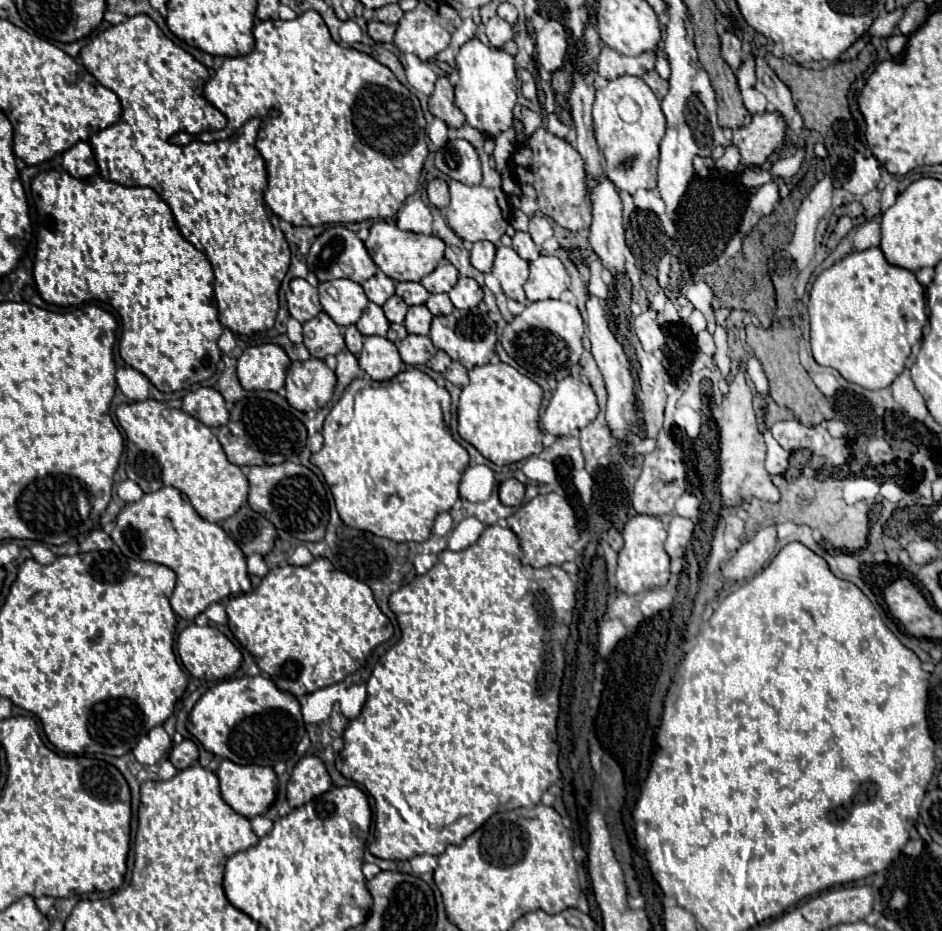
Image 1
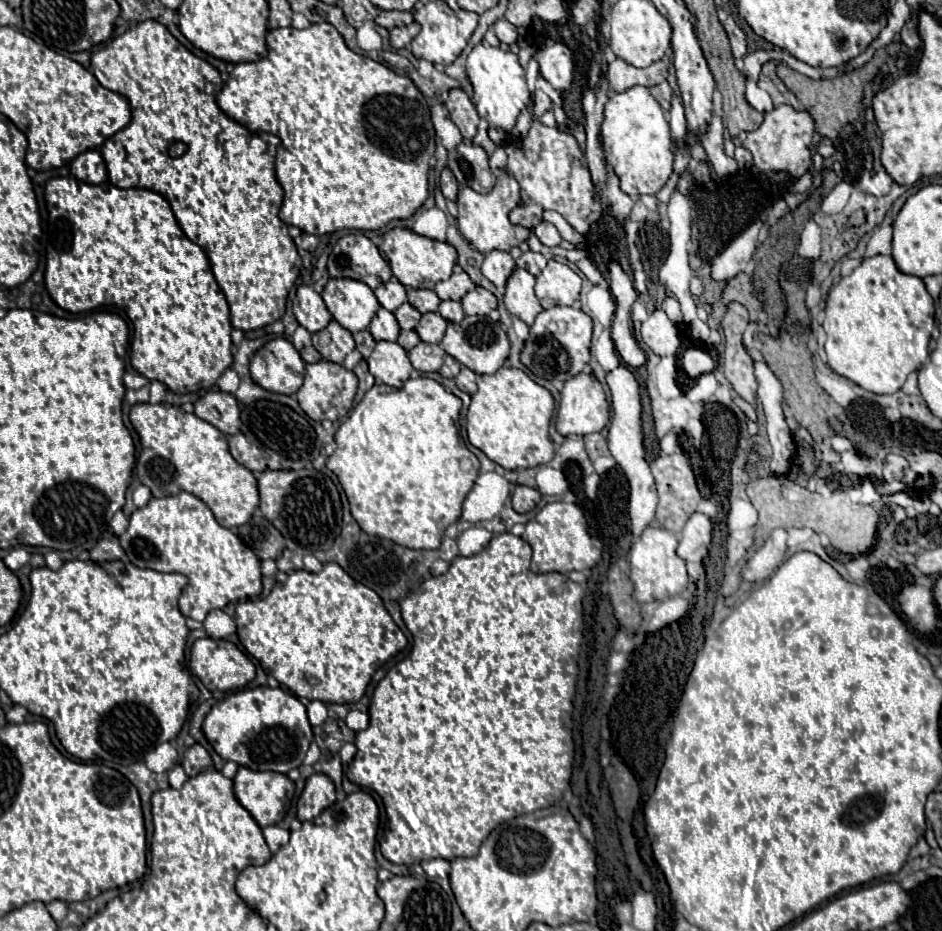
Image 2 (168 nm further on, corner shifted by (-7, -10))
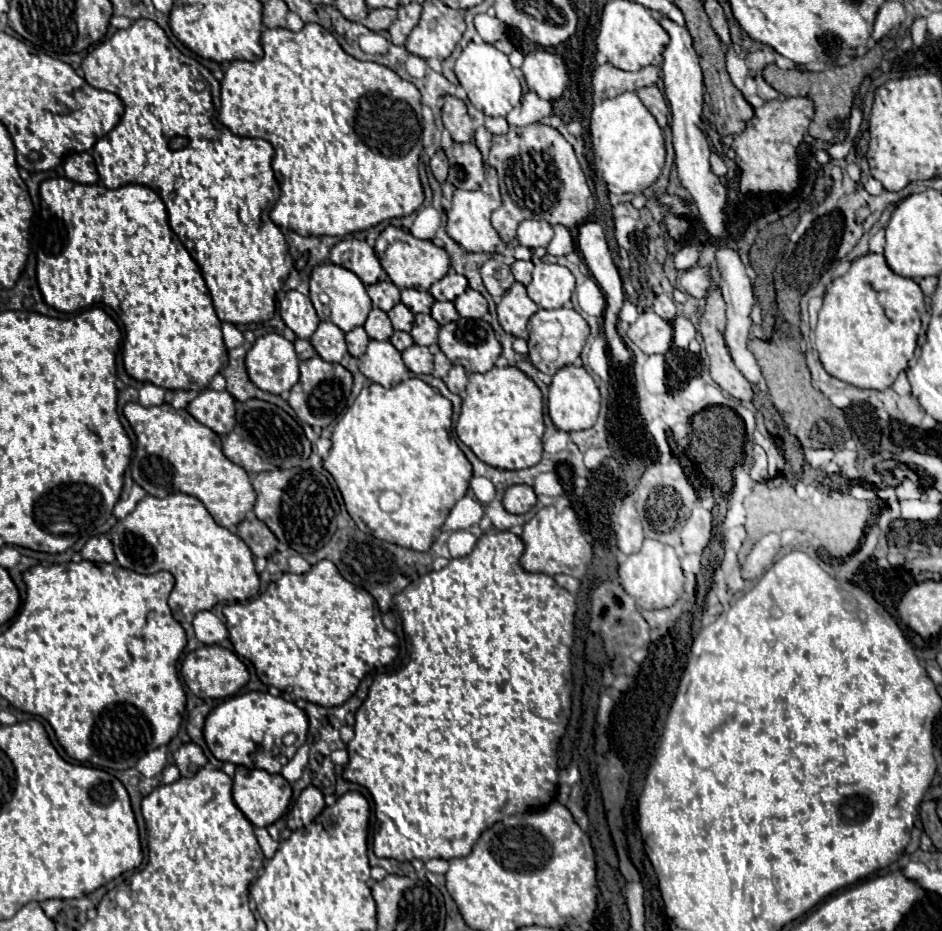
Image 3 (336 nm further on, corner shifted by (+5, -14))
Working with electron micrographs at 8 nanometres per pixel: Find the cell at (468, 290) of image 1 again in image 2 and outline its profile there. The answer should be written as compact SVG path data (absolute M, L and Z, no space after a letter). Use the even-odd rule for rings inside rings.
M476 286L462 298L462 308L466 316L486 316L496 308L496 296L488 290Z

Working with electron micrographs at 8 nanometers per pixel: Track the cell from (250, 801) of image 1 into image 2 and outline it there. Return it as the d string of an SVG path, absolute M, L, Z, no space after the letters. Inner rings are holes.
M240 766L234 776L234 796L252 814L260 828L282 820L286 786L288 776L278 772L252 772Z

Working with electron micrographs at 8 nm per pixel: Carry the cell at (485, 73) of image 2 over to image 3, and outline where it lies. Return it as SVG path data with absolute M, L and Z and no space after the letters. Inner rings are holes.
M470 42L458 56L454 72L466 90L468 100L486 116L506 116L520 102L522 86L508 62L508 56L488 42Z

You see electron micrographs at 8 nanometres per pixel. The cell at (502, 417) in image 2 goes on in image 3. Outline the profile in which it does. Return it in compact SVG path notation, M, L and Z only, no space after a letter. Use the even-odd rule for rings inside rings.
M494 366L484 374L470 374L456 434L482 462L494 468L522 470L536 466L542 458L544 434L544 402L540 388L516 366Z

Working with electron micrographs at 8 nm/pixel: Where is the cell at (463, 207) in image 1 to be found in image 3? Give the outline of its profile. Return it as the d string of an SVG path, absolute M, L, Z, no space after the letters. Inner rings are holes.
M486 168L486 180L482 184L482 190L456 190L452 198L452 210L448 212L446 232L450 238L454 238L464 250L468 252L488 252L488 254L504 254L506 244L498 236L498 232L490 224L490 214L502 204L500 190L498 190L498 176L494 168Z

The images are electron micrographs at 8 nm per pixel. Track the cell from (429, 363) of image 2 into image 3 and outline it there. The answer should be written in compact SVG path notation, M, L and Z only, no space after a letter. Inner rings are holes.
M412 344L402 352L402 360L408 370L412 370L416 376L420 374L430 374L432 372L432 354L426 346Z

